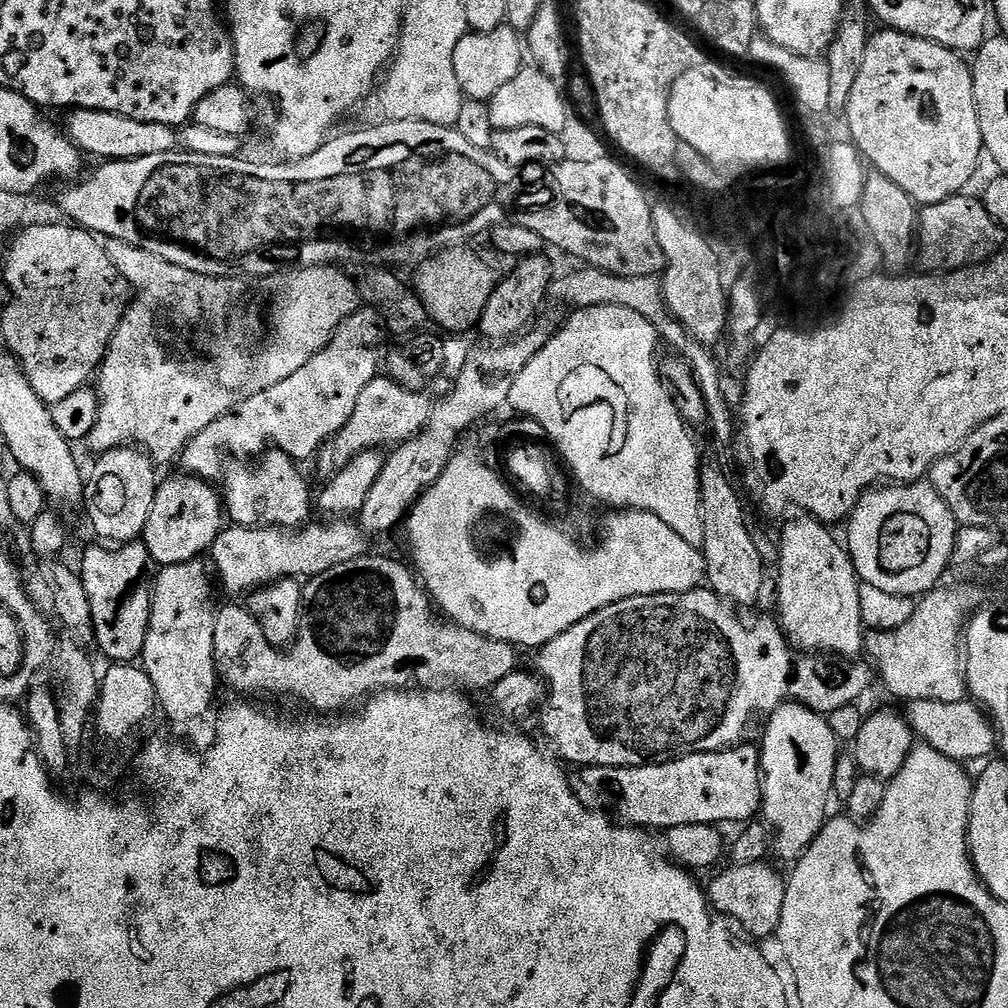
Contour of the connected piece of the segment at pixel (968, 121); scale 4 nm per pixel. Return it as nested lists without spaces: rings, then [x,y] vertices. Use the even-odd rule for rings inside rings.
[[[891,30],[873,31],[868,37],[866,58],[862,58],[862,70],[858,70],[858,78],[854,81],[854,91],[850,94],[850,102],[846,109],[848,115],[848,132],[850,140],[856,145],[860,155],[875,171],[881,172],[890,182],[894,182],[902,190],[906,190],[909,198],[916,201],[917,205],[937,204],[951,196],[961,195],[970,182],[970,174],[974,174],[974,166],[978,166],[978,154],[984,151],[984,139],[978,122],[978,110],[974,98],[972,85],[972,69],[967,63],[963,64],[961,53],[951,52],[946,46],[938,42],[930,42],[926,38],[911,36],[905,32]]]

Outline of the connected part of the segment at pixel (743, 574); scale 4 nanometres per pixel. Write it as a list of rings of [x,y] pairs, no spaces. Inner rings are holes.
[[[705,463],[700,469],[699,512],[702,514],[702,551],[707,585],[731,605],[754,605],[762,592],[766,567],[751,540],[742,502],[725,472],[716,464]]]

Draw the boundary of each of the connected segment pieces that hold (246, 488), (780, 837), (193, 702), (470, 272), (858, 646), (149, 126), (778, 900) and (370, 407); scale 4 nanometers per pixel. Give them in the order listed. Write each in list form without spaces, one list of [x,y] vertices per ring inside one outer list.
[[[269,450],[259,459],[260,474],[252,474],[246,468],[231,470],[223,477],[222,501],[229,521],[237,527],[282,527],[286,530],[296,530],[303,527],[310,519],[314,500],[305,478],[299,474],[297,463],[279,450]]]
[[[795,702],[783,704],[782,707],[777,708],[775,712],[767,717],[768,725],[764,728],[764,741],[759,741],[758,747],[760,749],[760,812],[762,813],[762,820],[769,829],[776,831],[776,841],[771,841],[770,848],[776,851],[776,856],[780,860],[788,860],[787,862],[795,862],[799,860],[801,854],[814,842],[814,838],[824,828],[826,823],[826,815],[824,811],[828,808],[828,799],[833,799],[834,793],[832,791],[832,783],[834,782],[834,770],[836,769],[836,757],[838,755],[838,741],[834,730],[830,730],[827,719],[821,716],[818,712],[812,712],[805,708],[804,705]]]
[[[203,561],[163,567],[153,581],[150,622],[147,626],[146,642],[143,643],[141,667],[154,684],[157,703],[161,711],[172,722],[173,728],[182,736],[196,734],[206,728],[215,727],[217,717],[214,702],[219,677],[216,675],[214,658],[214,622],[216,605],[212,598],[209,569]]]
[[[468,247],[445,248],[415,269],[414,291],[428,311],[429,321],[448,332],[475,329],[479,325],[481,314],[486,310],[486,302],[490,302],[490,294],[498,283],[495,270],[474,249]]]
[[[796,514],[796,517],[778,536],[780,548],[776,576],[776,612],[778,623],[784,629],[788,643],[808,654],[831,654],[836,658],[856,658],[864,651],[865,626],[858,606],[861,579],[848,554],[847,547],[832,537],[833,529],[815,516]]]
[[[78,108],[67,113],[66,135],[81,153],[101,156],[104,162],[114,160],[137,160],[150,154],[166,154],[177,151],[178,132],[171,124],[138,122],[134,118],[119,116],[113,112],[95,112],[89,108]]]
[[[768,862],[732,864],[721,876],[713,878],[712,885],[707,885],[706,895],[709,905],[717,913],[720,911],[733,916],[750,935],[757,936],[752,938],[760,941],[767,936],[775,937],[776,928],[782,918],[782,902],[786,898],[787,889],[785,877],[780,877],[779,870],[771,868]]]
[[[377,378],[375,380],[372,380],[367,386],[366,390],[362,390],[362,394],[358,394],[358,402],[354,406],[354,414],[350,418],[350,422],[346,422],[346,426],[340,433],[337,434],[337,436],[332,437],[331,440],[328,441],[327,444],[324,445],[323,448],[320,449],[318,453],[318,461],[320,460],[320,472],[322,475],[324,475],[324,478],[331,478],[336,475],[336,473],[340,472],[342,469],[344,469],[348,462],[350,460],[356,459],[357,456],[359,456],[360,452],[366,451],[368,449],[375,449],[377,446],[384,446],[380,444],[388,444],[391,442],[391,440],[394,440],[393,442],[403,442],[406,440],[411,439],[412,436],[416,436],[420,433],[421,429],[423,428],[424,424],[428,420],[428,415],[431,413],[433,401],[431,399],[428,400],[427,391],[421,390],[421,391],[412,391],[408,388],[404,388],[402,385],[397,384],[393,379],[391,378]]]

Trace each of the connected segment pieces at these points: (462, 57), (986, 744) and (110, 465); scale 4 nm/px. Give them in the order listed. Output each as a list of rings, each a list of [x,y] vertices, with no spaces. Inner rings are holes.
[[[510,27],[490,30],[489,32],[469,31],[468,35],[454,46],[454,78],[469,100],[491,100],[506,82],[518,78],[526,66],[526,44],[521,33]]]
[[[965,698],[958,702],[914,700],[907,708],[908,727],[923,743],[930,745],[934,751],[946,758],[967,762],[974,758],[992,756],[997,751],[998,741],[991,719],[971,699]]]
[[[136,446],[108,448],[97,460],[84,487],[83,508],[95,532],[108,544],[137,541],[147,525],[158,490],[157,467],[151,457]]]

